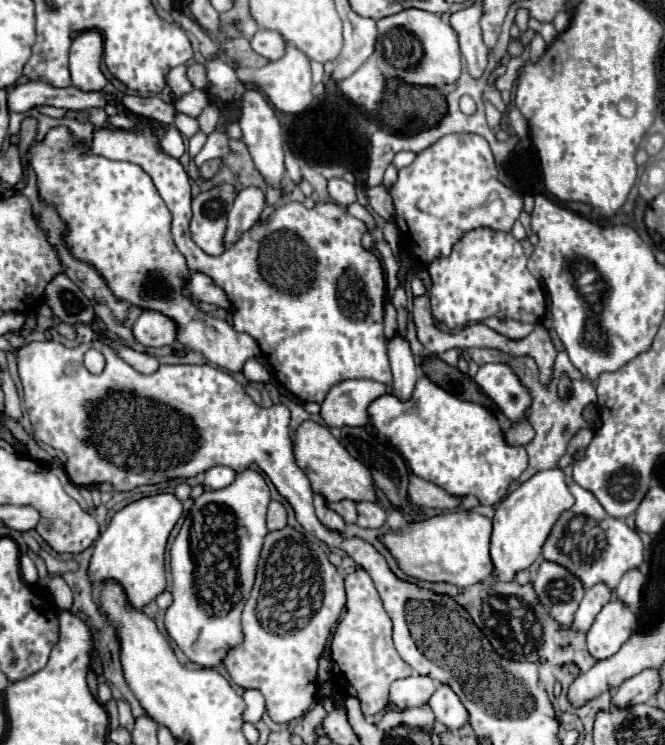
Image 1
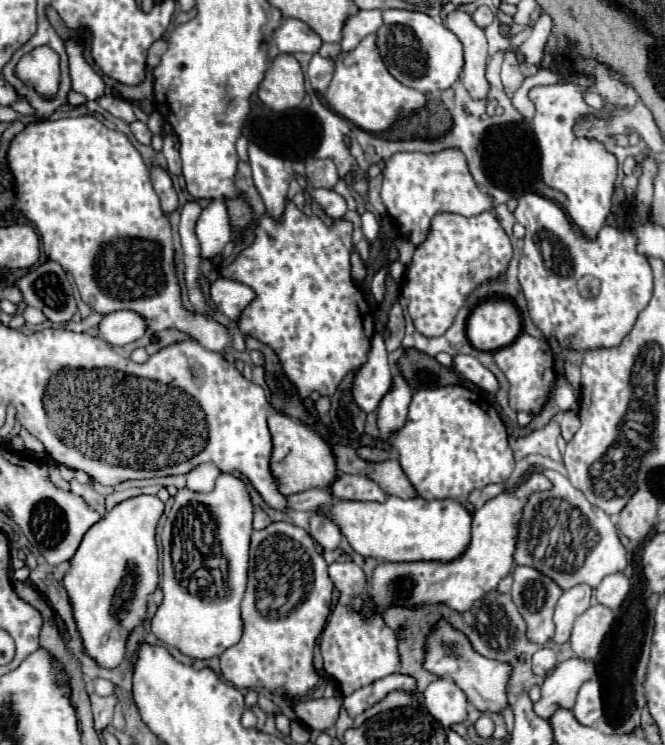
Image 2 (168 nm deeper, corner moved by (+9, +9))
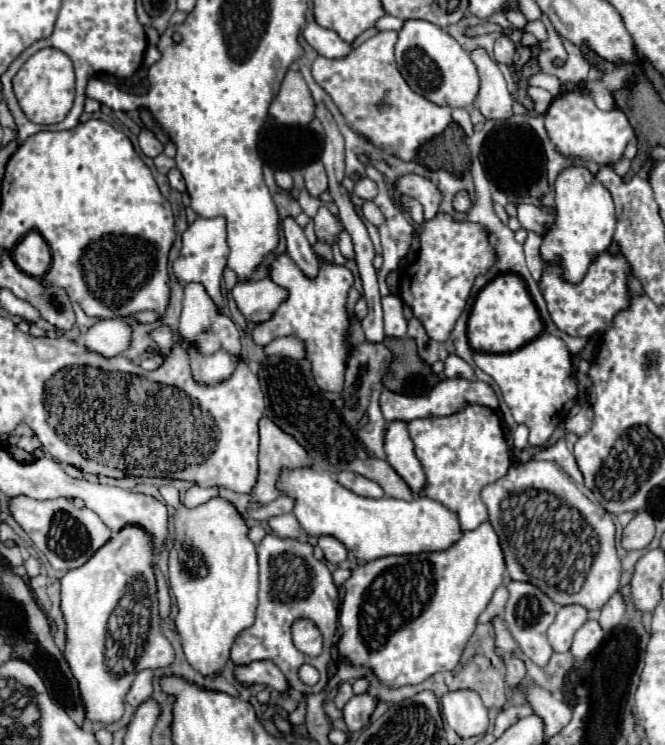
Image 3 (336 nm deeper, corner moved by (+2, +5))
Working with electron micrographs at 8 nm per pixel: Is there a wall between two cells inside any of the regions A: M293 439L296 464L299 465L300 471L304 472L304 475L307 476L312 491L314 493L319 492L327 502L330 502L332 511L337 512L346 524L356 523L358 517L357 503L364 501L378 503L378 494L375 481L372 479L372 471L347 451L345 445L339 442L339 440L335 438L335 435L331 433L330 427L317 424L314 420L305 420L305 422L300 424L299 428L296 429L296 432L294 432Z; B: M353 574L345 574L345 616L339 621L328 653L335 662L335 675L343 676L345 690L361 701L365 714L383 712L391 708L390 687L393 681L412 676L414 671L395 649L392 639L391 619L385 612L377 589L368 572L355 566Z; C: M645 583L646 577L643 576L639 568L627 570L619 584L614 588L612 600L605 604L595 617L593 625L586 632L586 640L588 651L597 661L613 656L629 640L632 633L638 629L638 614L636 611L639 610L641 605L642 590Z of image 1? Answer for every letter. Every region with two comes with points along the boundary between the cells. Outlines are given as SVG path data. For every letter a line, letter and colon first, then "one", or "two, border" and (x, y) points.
A: two, border (330, 503), (345, 498), (352, 499), (356, 503)
B: one
C: two, border (614, 597), (625, 603), (635, 611)

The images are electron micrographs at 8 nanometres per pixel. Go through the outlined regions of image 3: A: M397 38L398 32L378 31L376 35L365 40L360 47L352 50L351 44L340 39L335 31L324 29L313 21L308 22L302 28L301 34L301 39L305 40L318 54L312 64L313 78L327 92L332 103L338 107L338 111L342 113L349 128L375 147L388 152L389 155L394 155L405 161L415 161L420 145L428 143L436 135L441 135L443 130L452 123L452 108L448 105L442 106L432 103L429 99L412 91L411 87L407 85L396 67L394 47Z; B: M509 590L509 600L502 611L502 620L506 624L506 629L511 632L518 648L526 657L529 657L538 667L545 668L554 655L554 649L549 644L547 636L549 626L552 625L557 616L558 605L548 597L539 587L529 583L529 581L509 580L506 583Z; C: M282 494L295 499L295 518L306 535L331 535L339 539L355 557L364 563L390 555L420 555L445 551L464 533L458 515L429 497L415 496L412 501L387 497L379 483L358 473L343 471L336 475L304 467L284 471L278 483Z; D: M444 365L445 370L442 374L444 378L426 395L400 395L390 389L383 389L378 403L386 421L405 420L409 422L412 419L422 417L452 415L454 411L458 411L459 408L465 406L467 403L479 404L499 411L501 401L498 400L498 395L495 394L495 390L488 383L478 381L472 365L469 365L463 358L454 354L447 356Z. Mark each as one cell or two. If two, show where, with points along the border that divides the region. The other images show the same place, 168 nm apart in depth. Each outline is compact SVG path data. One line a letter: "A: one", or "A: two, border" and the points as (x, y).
A: two, border (351, 49), (340, 58), (318, 56)
B: one
C: two, border (335, 475), (335, 479), (342, 486), (357, 494), (374, 498), (385, 496)
D: two, border (444, 378), (459, 377), (477, 380)

